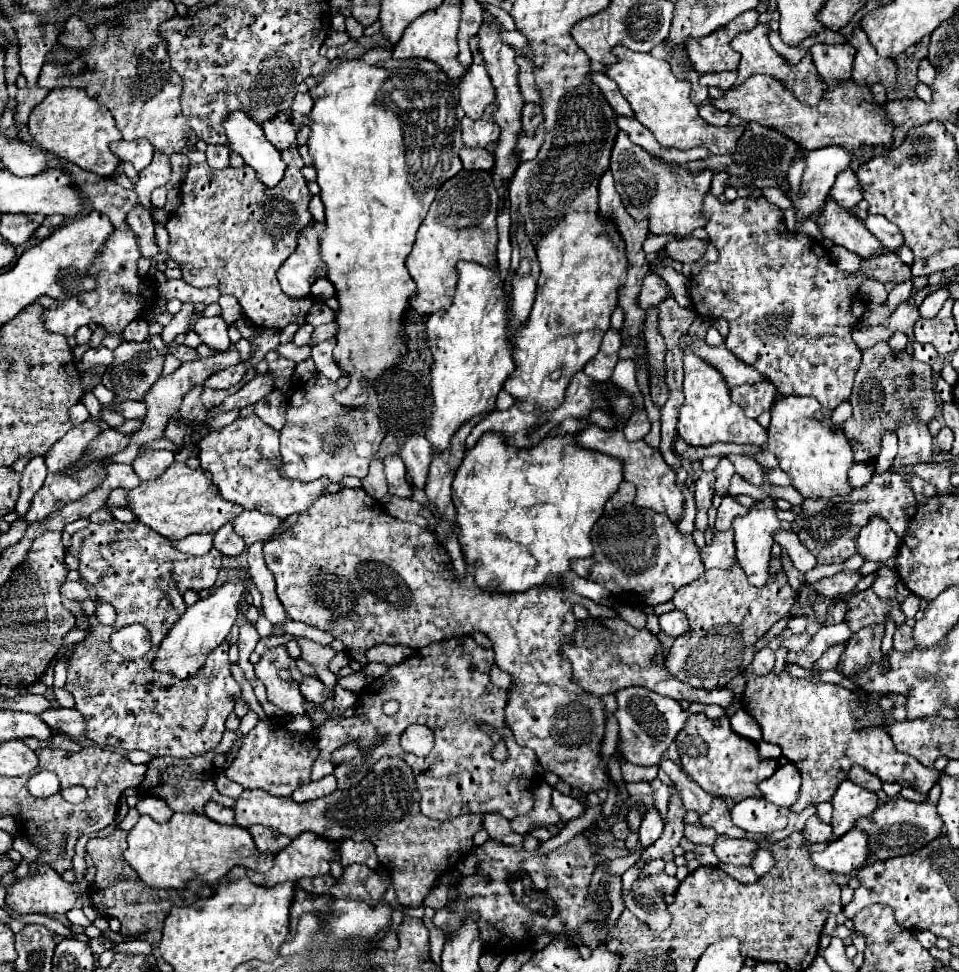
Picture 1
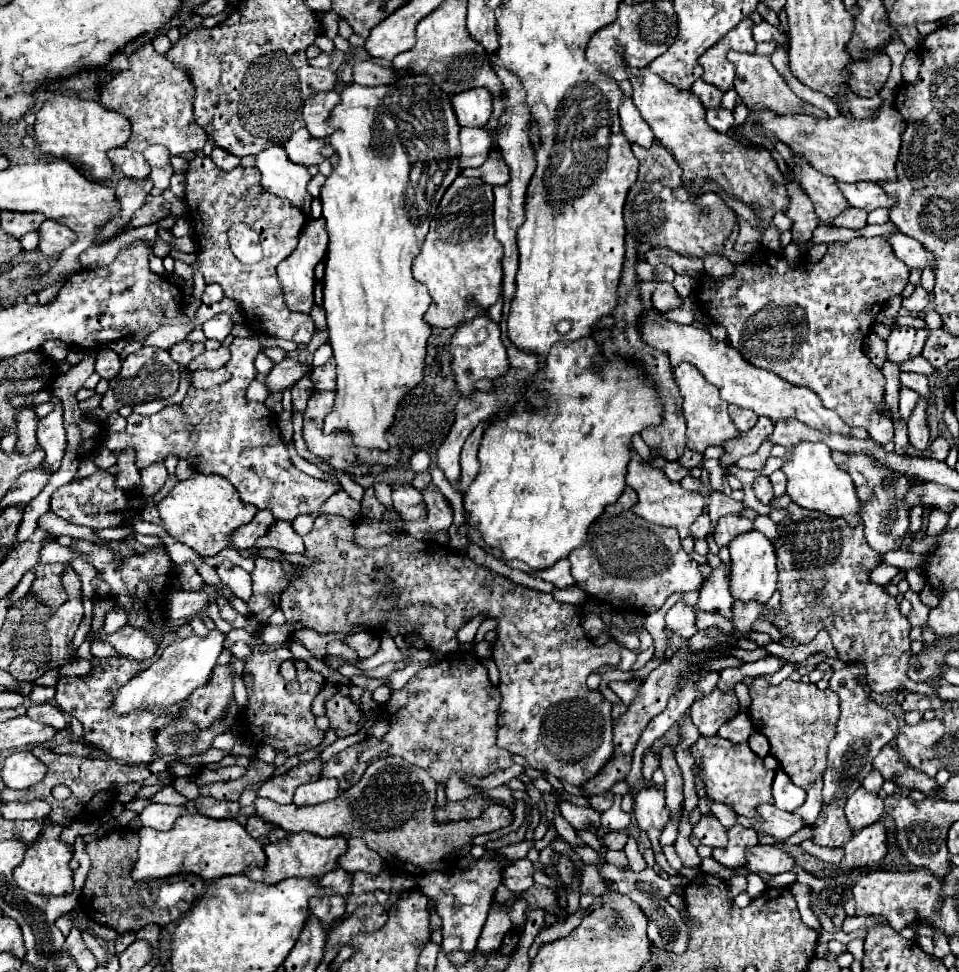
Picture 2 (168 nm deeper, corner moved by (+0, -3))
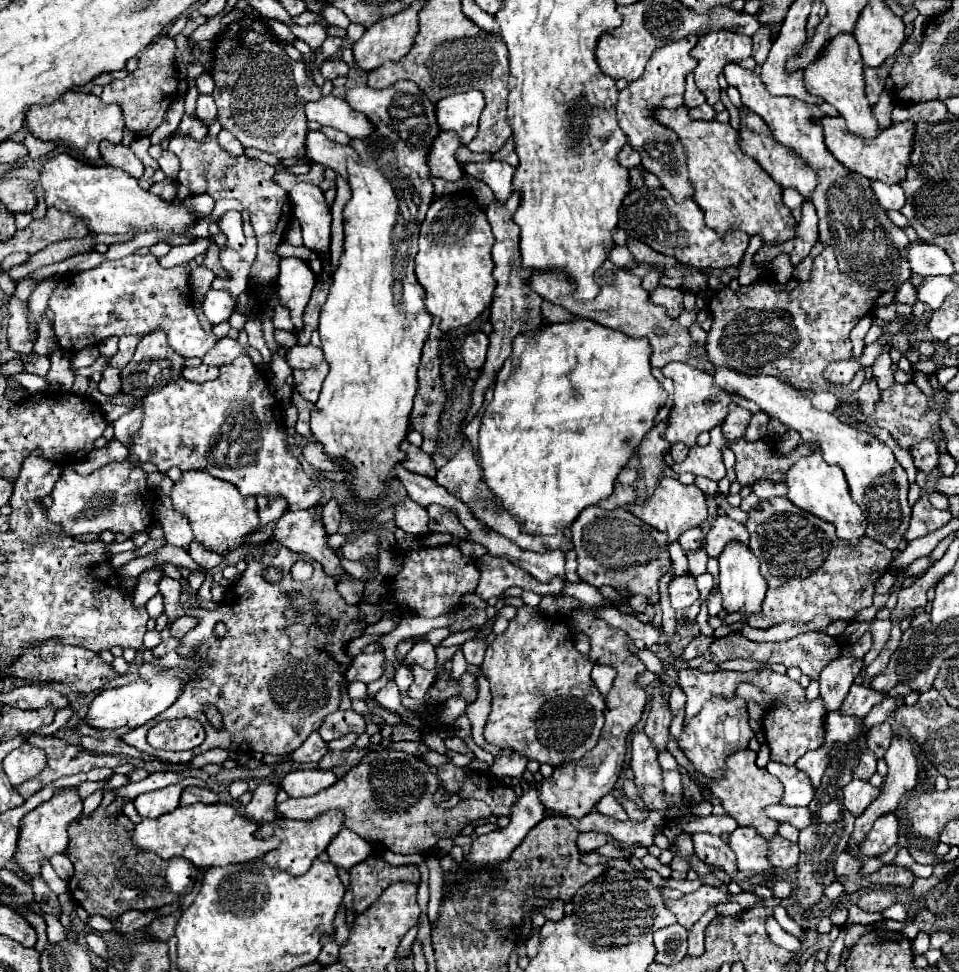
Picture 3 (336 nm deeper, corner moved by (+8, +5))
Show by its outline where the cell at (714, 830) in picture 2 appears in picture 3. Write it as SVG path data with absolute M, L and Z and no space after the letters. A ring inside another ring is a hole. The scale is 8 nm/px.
M696 832L692 834L694 840L694 852L698 854L700 860L704 860L706 864L714 864L720 866L722 870L726 870L730 874L730 878L736 876L736 856L732 852L732 848L714 834L706 834L706 832Z

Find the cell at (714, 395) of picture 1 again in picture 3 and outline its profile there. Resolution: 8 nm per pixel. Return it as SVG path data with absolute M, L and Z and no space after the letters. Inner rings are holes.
M670 362L670 364L662 366L662 374L672 378L674 390L676 390L674 410L668 420L668 428L664 432L664 438L670 444L682 442L686 446L694 446L700 432L710 432L714 426L722 424L722 420L728 412L728 404L732 402L732 396L728 396L726 392L720 392L720 388L716 388L712 384L712 376L708 376L706 372L700 372L698 368L692 368L688 364Z

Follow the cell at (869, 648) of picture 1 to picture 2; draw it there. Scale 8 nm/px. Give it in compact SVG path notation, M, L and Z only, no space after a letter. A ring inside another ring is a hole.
M854 662L852 666L834 672L830 678L830 688L840 698L840 718L836 724L836 736L832 738L828 748L822 810L816 824L812 826L814 828L812 842L818 846L842 848L854 836L854 828L850 828L844 814L844 804L848 796L862 786L860 782L864 780L864 776L868 776L868 772L874 768L872 760L878 756L878 752L886 744L890 744L898 732L896 718L880 704L872 704L872 698L864 692L864 686L866 686L866 668L862 662Z

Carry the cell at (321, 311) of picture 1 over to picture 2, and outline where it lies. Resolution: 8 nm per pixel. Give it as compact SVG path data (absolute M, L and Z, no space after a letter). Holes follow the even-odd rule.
M312 218L306 222L294 254L278 266L278 278L284 286L284 296L286 296L286 304L290 310L310 314L310 308L314 306L314 282L316 282L314 268L324 258L326 246L328 246L328 232L325 228L325 220L324 218L316 218L316 220Z

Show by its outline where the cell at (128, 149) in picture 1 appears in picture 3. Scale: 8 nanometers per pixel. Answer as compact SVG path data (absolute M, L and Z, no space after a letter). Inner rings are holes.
M102 142L102 144L100 144L100 152L102 152L102 158L104 158L104 162L106 162L108 166L126 170L130 176L136 176L136 178L142 176L144 166L142 166L142 162L134 156L134 152L132 152L128 146Z

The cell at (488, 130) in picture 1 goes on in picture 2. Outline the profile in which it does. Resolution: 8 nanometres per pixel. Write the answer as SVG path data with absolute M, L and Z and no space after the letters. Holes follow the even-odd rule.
M487 127L460 130L460 170L478 168L490 154L490 136Z

